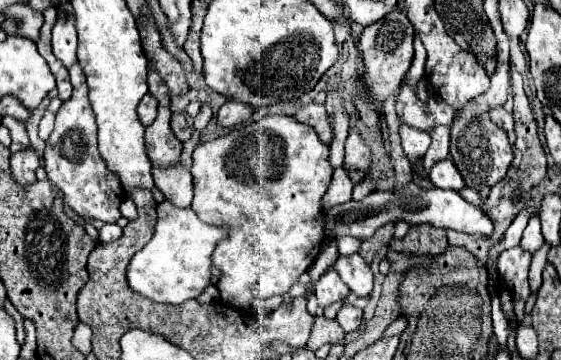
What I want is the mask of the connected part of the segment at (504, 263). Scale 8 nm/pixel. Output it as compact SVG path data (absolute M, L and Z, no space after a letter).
M509 248L499 256L499 280L501 280L501 310L509 320L509 332L517 330L523 320L525 302L531 294L527 282L527 270L531 254L523 248Z

